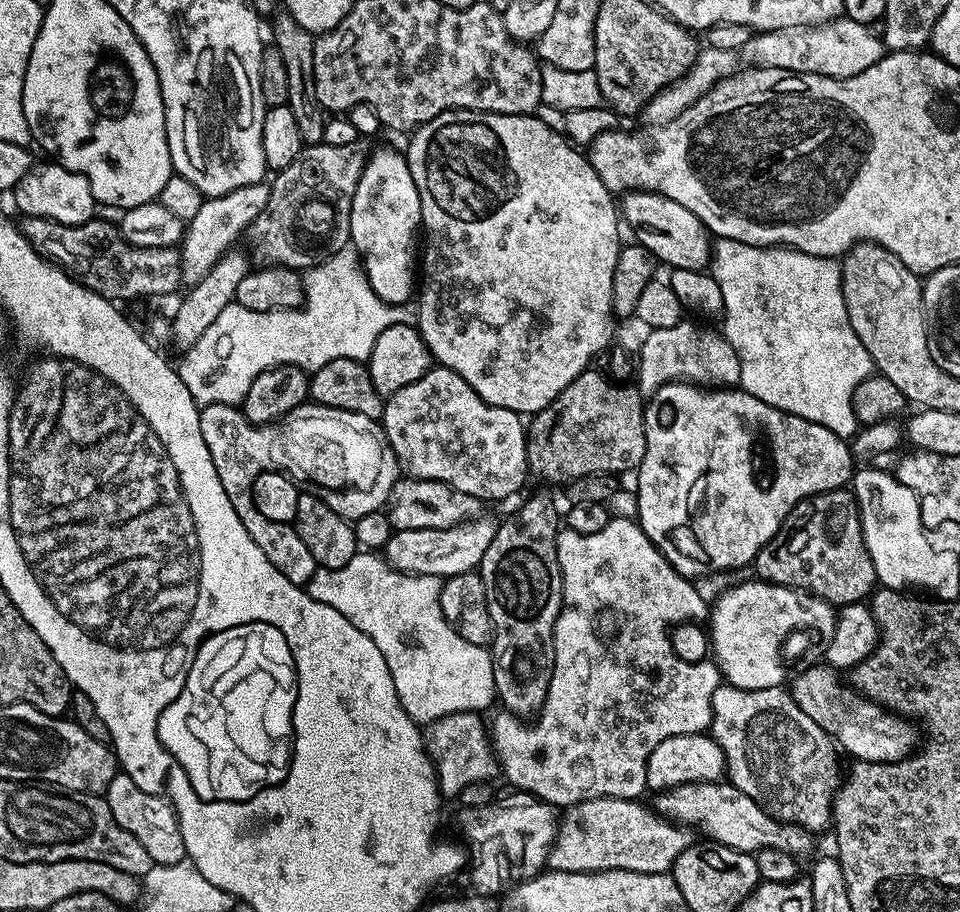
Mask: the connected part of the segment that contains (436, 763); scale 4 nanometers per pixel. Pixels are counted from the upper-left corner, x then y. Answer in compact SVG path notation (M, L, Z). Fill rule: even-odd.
M455 712L449 716L443 716L427 725L423 733L424 749L428 751L428 756L432 760L432 766L436 769L436 783L440 786L441 797L459 797L460 791L471 784L483 784L491 781L492 775L497 775L498 765L492 751L492 741L489 729L480 721L481 717L474 712Z

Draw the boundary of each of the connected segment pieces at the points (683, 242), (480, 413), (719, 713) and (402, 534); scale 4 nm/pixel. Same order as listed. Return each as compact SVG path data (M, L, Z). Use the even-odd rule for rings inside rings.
M626 192L618 204L619 211L622 213L622 220L625 225L632 227L635 243L642 245L647 252L652 253L653 257L661 265L668 264L669 269L681 268L682 270L705 271L709 267L712 259L713 241L710 239L708 227L698 219L686 206L681 206L674 202L674 198L666 198L657 192Z
M433 366L428 369L426 374L422 374L422 378L418 378L418 382L410 382L410 386L402 386L402 390L398 390L385 399L382 427L384 429L384 438L387 440L388 445L392 447L396 455L396 462L400 465L400 471L405 477L413 480L437 480L450 485L454 490L462 490L462 494L470 494L482 502L488 502L488 500L504 500L507 496L514 495L523 486L524 479L529 479L528 437L525 421L520 420L523 420L521 413L506 410L502 406L490 406L482 398L478 398L478 394L470 386L470 382L466 382L466 378L456 376L454 370Z
M722 686L714 692L712 699L712 727L710 735L721 747L725 758L726 776L731 784L742 794L754 798L775 820L781 824L796 824L813 834L819 834L832 822L832 799L842 783L842 768L836 757L837 745L814 722L806 718L794 702L791 691L783 687L766 690L742 690Z
M477 518L442 530L395 530L382 549L382 555L393 568L413 576L447 578L479 569L483 554L490 547L497 521Z

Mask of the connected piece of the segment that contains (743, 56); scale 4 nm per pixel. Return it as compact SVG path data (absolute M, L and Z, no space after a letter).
M837 18L828 20L825 24L807 24L797 28L755 33L752 40L746 42L746 46L742 46L739 52L705 47L697 54L694 66L690 66L685 76L663 88L645 106L642 113L643 123L651 126L670 122L678 114L682 114L682 110L686 110L698 98L702 98L702 94L710 91L718 81L731 76L741 65L781 68L791 72L829 76L835 80L852 80L854 74L867 72L870 66L874 66L874 62L878 62L886 54L883 39L877 33L875 36L872 31L873 29L867 24Z

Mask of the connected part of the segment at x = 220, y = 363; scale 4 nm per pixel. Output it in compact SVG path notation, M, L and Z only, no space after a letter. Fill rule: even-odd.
M349 244L335 252L329 260L315 264L302 276L304 282L304 303L299 308L284 308L280 312L255 312L246 310L246 306L235 302L228 304L218 318L194 342L192 348L183 353L184 361L178 364L182 382L186 382L186 390L196 400L197 405L234 404L243 405L246 390L250 390L250 382L258 378L268 368L276 368L279 364L293 364L305 370L315 370L326 366L334 358L350 358L367 361L370 350L374 350L374 342L378 334L392 325L417 323L417 307L411 303L388 304L374 294L364 273L364 265L360 263L360 253Z

